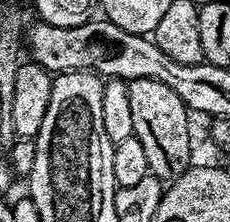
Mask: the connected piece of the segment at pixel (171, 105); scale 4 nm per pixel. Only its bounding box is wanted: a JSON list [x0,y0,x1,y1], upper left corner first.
[128,78,192,182]

